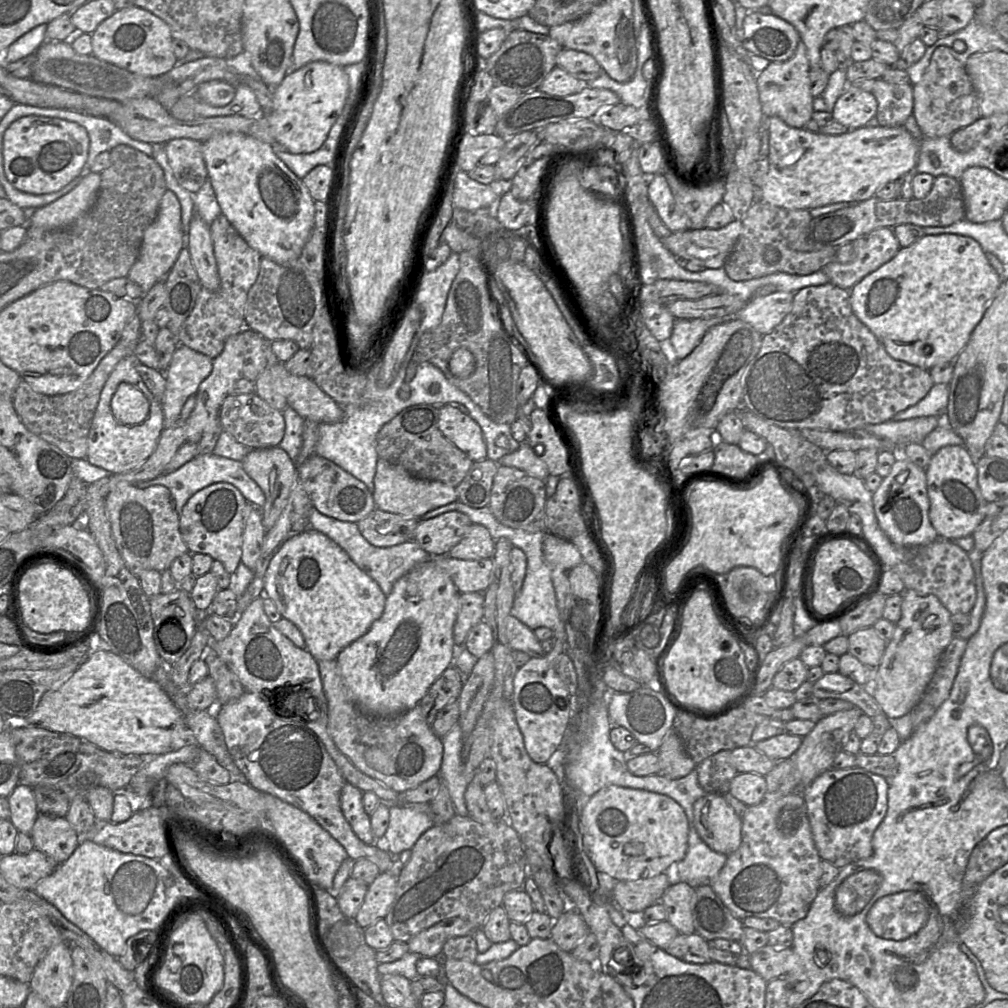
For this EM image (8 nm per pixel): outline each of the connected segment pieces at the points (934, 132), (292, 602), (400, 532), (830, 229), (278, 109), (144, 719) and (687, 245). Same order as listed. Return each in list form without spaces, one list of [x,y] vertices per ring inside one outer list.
[[[947,47],[934,51],[922,79],[913,85],[913,99],[912,115],[925,138],[951,136],[981,117],[978,96],[965,65],[955,59]]]
[[[308,528],[306,531],[287,540],[274,554],[264,576],[263,594],[274,602],[282,618],[291,621],[295,626],[297,626],[304,637],[306,649],[317,661],[335,660],[337,655],[345,647],[365,635],[373,623],[383,615],[386,603],[386,596],[379,585],[363,572],[337,543],[328,536],[313,530],[312,528]]]
[[[375,509],[357,523],[362,536],[373,546],[386,548],[414,541],[420,519]]]
[[[940,175],[934,179],[931,191],[923,199],[884,201],[873,196],[848,208],[812,218],[799,239],[791,243],[791,248],[806,252],[817,251],[852,243],[860,236],[878,228],[894,228],[900,224],[946,227],[963,219],[965,219],[965,200],[960,181],[947,175]]]
[[[325,61],[306,64],[273,88],[273,110],[263,114],[277,145],[289,153],[302,154],[318,150],[341,115],[349,91],[348,76],[342,66]]]
[[[104,649],[95,650],[70,678],[47,691],[23,724],[85,739],[114,755],[158,756],[197,744],[165,690]]]
[[[734,219],[720,229],[686,229],[672,232],[669,237],[660,240],[679,260],[692,261],[707,269],[717,269],[724,266],[742,228],[742,222]]]

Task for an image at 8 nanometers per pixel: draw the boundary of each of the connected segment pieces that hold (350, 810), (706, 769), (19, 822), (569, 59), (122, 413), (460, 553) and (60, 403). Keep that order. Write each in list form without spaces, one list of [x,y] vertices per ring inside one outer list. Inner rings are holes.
[[[346,782],[341,791],[341,809],[357,837],[365,844],[374,844],[370,816],[364,809],[362,798],[363,792]]]
[[[720,751],[696,765],[698,782],[706,793],[729,793],[732,779],[738,774],[730,764],[731,751]]]
[[[18,783],[7,799],[10,821],[19,832],[30,834],[39,814],[32,788]]]
[[[562,48],[556,56],[556,66],[561,67],[574,78],[586,83],[605,73],[599,63],[589,54]]]
[[[122,382],[111,398],[110,407],[117,422],[131,426],[140,424],[147,418],[150,403],[137,387]]]
[[[473,523],[468,534],[450,550],[448,555],[462,560],[492,558],[495,542],[486,527]]]
[[[119,339],[116,345],[101,359],[97,367],[76,390],[55,396],[38,393],[20,380],[12,398],[15,412],[23,425],[32,433],[53,444],[71,459],[85,459],[88,434],[101,390],[117,363],[127,356],[134,356],[137,343]]]

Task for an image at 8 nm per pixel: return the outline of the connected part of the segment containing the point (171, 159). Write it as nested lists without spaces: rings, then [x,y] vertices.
[[[173,139],[164,144],[167,162],[177,183],[196,193],[207,179],[202,143],[191,139]]]

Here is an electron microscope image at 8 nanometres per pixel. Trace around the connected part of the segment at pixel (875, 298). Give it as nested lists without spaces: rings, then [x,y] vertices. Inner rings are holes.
[[[957,234],[924,235],[910,246],[904,248],[900,247],[897,254],[890,261],[868,274],[849,290],[850,303],[857,318],[878,338],[887,353],[893,359],[904,361],[925,370],[930,370],[938,364],[955,361],[956,357],[967,345],[974,329],[983,318],[990,302],[1001,286],[1002,281],[1003,279],[990,265],[986,253],[980,244],[972,237]]]

